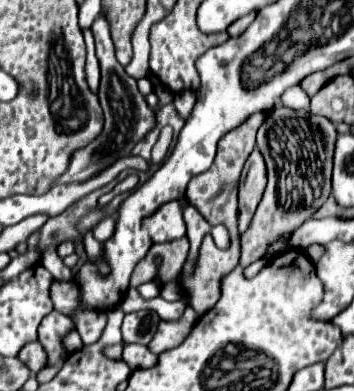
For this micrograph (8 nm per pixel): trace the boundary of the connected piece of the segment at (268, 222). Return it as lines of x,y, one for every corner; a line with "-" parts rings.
279,106
259,128
257,146
265,158
269,182
253,216
253,224
241,236
241,266
249,266
263,258
277,240
293,234
297,226
309,220
327,202
333,190
331,174
335,146
329,144
333,136
337,136
337,128
331,120
285,106

